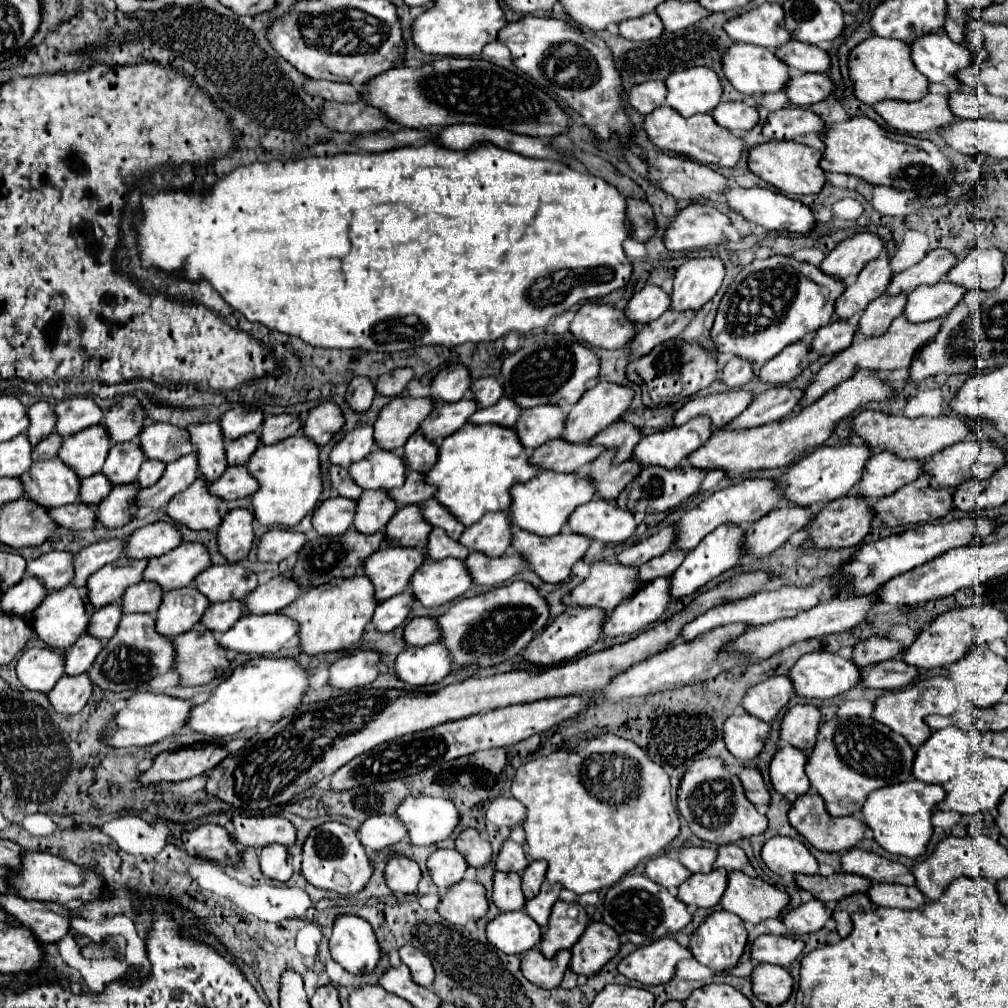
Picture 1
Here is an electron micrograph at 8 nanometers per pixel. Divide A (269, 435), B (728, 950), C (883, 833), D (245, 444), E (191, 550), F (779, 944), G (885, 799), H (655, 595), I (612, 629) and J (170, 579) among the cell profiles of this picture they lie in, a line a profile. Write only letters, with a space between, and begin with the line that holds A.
A
B
C G
D
E J
F
H I

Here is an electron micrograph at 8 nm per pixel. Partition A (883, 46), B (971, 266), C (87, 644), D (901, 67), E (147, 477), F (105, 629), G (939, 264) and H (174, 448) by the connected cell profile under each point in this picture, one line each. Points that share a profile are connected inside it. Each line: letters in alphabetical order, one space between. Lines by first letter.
A D
B
C
E
F
G
H

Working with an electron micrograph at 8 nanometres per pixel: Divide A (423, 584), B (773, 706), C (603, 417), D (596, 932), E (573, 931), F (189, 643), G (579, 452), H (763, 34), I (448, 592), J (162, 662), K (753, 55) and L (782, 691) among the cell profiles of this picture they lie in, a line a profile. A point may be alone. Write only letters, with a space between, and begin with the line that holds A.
A I
B L
C
D
E
F
G
H
J
K

